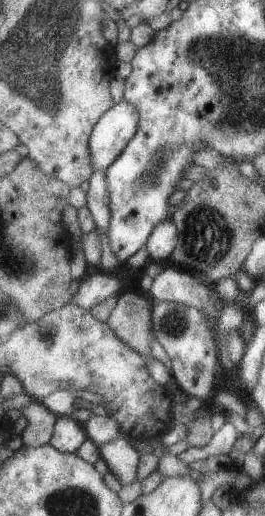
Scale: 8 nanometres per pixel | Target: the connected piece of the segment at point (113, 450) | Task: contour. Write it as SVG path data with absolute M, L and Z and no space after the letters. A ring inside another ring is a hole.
M121 437L96 446L100 458L121 485L132 484L137 480L139 454L128 444L128 438Z

